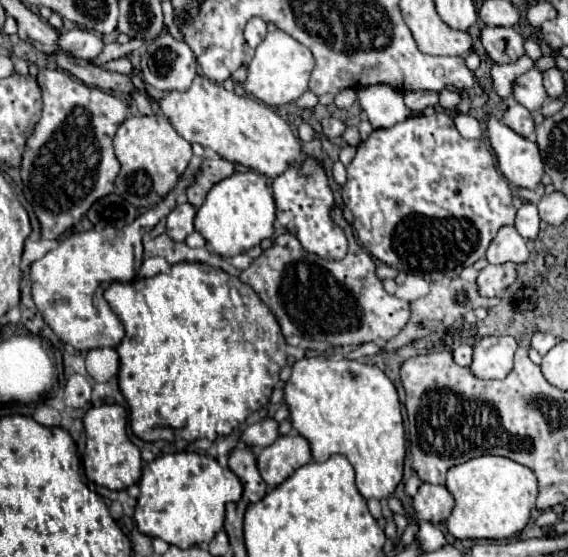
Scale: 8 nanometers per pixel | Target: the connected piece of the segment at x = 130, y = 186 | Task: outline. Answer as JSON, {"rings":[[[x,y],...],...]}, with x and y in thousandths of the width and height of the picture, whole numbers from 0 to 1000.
{"rings":[[[283,206],[227,210],[202,239],[199,268],[213,293],[213,307],[202,321],[206,346],[252,375],[273,372],[305,339],[305,329],[326,311],[340,282],[336,260],[305,232],[298,214]]]}

